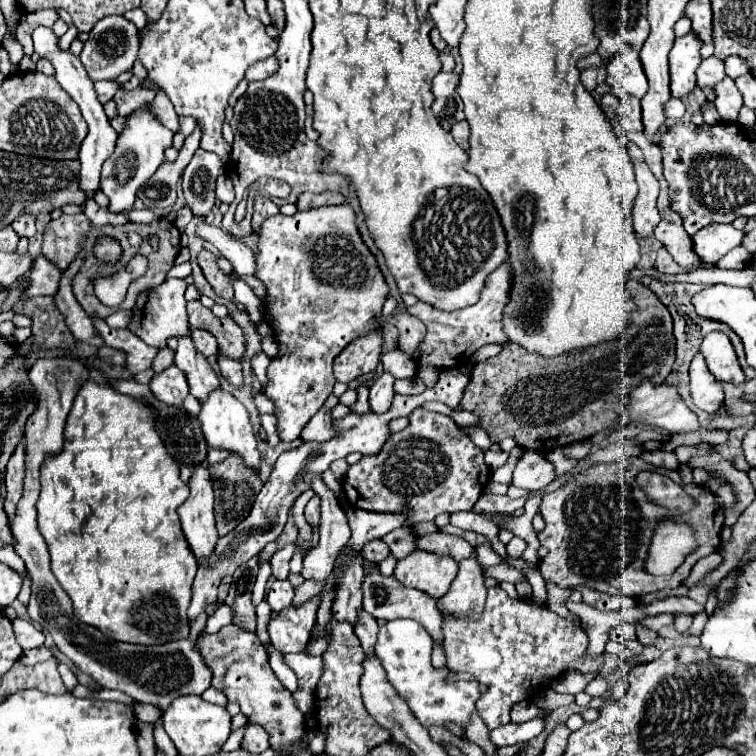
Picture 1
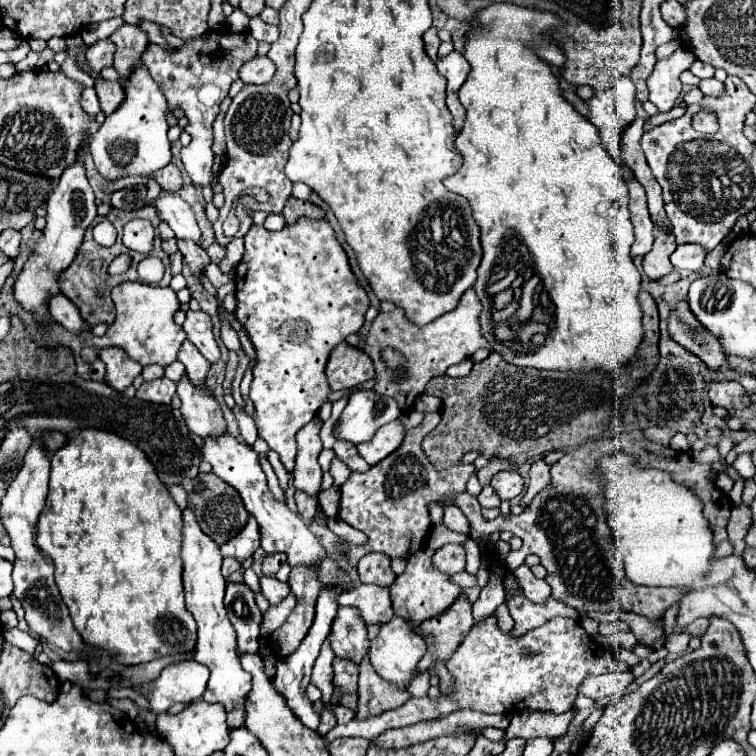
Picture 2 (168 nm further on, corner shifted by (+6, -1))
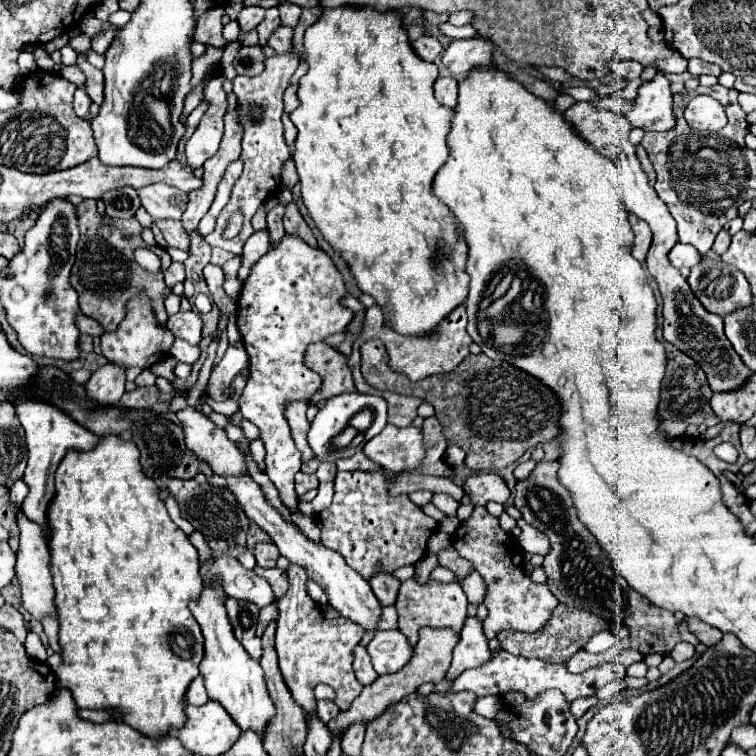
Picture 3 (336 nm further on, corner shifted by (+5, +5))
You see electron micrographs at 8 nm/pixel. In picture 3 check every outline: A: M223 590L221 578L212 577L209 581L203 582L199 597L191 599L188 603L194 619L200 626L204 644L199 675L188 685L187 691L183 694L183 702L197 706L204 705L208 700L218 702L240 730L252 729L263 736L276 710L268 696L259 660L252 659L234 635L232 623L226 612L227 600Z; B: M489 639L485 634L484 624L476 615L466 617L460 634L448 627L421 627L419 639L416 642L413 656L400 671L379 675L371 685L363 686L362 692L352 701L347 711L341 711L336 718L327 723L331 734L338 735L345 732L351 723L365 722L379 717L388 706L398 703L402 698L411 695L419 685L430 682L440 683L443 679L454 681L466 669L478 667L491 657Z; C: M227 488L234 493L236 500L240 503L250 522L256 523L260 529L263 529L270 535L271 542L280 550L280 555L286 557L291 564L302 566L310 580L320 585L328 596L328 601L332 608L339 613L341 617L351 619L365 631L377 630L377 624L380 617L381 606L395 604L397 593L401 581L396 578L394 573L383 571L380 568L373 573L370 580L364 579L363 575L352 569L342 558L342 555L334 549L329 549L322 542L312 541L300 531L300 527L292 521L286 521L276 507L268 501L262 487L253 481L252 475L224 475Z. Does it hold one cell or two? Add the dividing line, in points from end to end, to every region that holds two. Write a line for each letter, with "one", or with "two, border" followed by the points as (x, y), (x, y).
A: two, border (199, 675), (203, 678), (205, 691), (209, 699)
B: two, border (459, 634), (458, 641), (453, 647), (450, 664), (444, 675), (445, 678)
C: two, border (368, 580), (367, 583), (381, 605)

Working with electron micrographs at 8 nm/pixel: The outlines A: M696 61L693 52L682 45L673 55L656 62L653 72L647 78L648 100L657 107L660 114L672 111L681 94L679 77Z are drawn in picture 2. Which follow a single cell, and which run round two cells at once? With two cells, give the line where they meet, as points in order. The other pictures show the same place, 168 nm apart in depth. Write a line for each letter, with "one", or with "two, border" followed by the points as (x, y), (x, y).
A: one

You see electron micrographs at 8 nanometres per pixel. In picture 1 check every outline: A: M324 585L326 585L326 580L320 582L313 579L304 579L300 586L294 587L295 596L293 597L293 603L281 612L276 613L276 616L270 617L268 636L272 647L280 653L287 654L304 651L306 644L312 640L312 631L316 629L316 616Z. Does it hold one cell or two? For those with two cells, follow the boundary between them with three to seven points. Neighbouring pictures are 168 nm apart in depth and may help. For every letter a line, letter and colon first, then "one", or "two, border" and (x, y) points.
A: two, border (320, 595), (316, 594), (300, 604), (293, 604)

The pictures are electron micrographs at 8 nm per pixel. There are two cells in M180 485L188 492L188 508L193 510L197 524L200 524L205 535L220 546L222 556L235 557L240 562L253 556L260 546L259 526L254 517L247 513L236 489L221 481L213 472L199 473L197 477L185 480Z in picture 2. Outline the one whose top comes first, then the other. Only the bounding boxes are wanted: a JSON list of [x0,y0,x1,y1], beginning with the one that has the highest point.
[[180,472,250,545],[220,517,260,562]]

